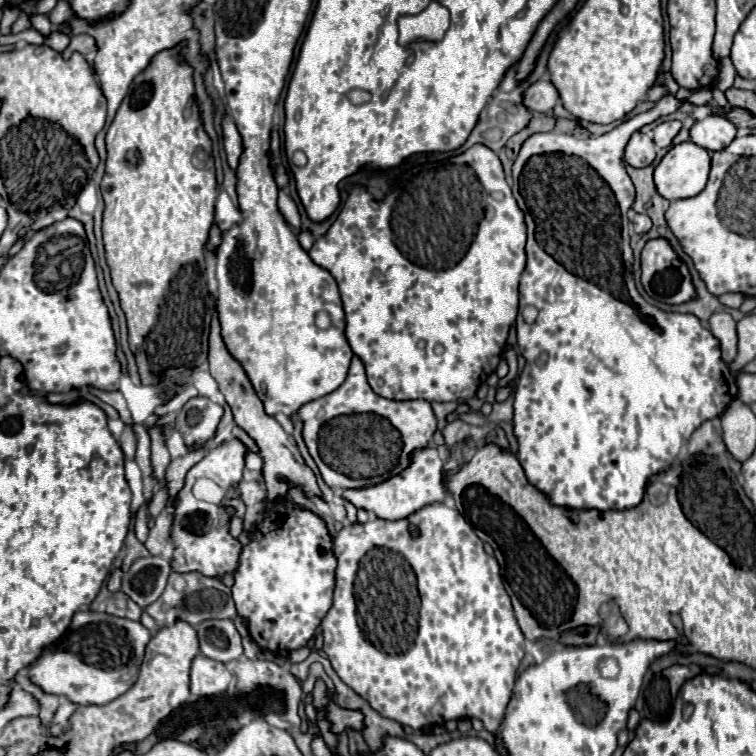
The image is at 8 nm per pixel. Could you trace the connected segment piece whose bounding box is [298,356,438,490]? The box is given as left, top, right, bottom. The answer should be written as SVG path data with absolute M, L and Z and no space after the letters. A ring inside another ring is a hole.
M358 356L352 358L348 378L338 390L304 404L298 414L304 420L302 434L310 456L332 490L368 488L404 472L404 468L412 464L412 452L416 448L428 448L438 430L430 402L396 402L374 394Z

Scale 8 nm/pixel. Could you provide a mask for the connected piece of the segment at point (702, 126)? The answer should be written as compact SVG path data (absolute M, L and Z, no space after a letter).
M708 116L704 120L698 120L690 128L690 138L694 144L706 148L706 150L722 150L726 148L736 136L736 126L726 116Z

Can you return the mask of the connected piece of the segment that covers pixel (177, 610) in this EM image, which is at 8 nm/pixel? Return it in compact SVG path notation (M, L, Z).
M172 572L160 600L144 608L144 612L148 612L160 626L174 624L176 620L186 620L188 624L198 626L204 620L212 620L212 618L236 618L236 608L230 588L220 578L210 578L200 572L186 572L186 574Z

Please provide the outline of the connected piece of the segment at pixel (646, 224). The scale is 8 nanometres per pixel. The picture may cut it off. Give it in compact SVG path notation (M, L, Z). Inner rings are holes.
M634 214L632 224L634 224L636 234L646 234L652 228L652 220L648 220L646 214Z

